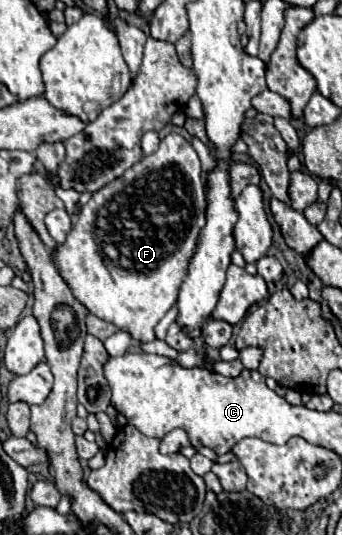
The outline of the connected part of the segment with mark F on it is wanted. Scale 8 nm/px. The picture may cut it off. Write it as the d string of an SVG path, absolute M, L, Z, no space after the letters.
M169 133L161 139L161 145L155 153L151 155L145 155L135 167L131 167L123 177L115 179L113 183L109 183L107 187L99 189L91 199L89 203L79 211L79 217L71 229L71 233L67 235L67 241L63 245L57 245L55 251L51 253L51 259L53 263L57 265L61 277L65 279L65 283L69 285L71 293L75 295L75 299L85 305L89 309L89 313L109 321L109 323L115 323L121 331L127 331L133 339L141 341L141 343L147 343L147 341L153 341L155 339L155 325L161 321L161 317L175 305L177 301L177 291L179 291L179 285L187 273L187 261L189 257L193 255L195 251L195 243L199 239L199 231L201 227L205 225L205 185L203 185L203 177L201 177L201 163L199 163L199 157L195 153L195 149L191 147L191 143L181 137L179 133Z

